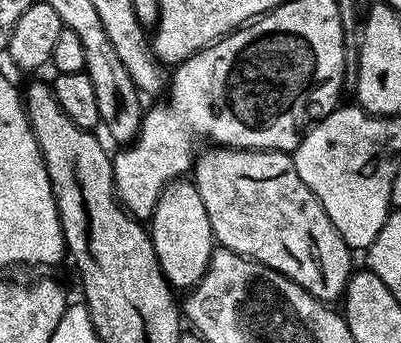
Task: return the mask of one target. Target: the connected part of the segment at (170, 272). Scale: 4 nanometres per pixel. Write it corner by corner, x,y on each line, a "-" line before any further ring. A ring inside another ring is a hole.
174,178
169,181
159,194
153,218
147,227
165,281
174,290
191,290
203,278
215,247
211,222
207,218
207,210
203,210
203,198
199,198
199,190
192,179

